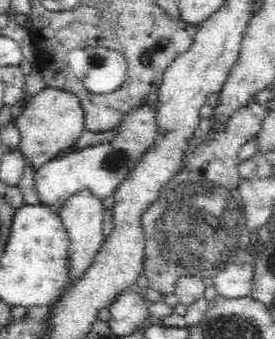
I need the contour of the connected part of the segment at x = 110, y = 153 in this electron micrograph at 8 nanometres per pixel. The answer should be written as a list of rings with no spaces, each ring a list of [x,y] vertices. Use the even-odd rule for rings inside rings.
[[[143,102],[124,113],[120,125],[112,129],[116,135],[110,141],[88,146],[61,158],[54,157],[35,170],[35,187],[40,202],[62,207],[68,199],[80,192],[88,192],[100,202],[108,195],[113,196],[121,183],[132,177],[132,172],[137,170],[142,158],[157,146],[157,109],[157,103]]]

